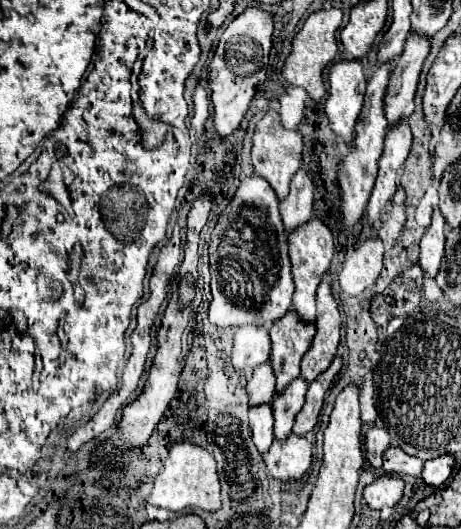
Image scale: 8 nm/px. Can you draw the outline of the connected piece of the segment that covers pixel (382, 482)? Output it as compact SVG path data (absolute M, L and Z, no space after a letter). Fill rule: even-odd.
M382 474L364 488L364 500L374 510L382 510L386 506L392 508L402 498L402 488L404 482L398 476Z

